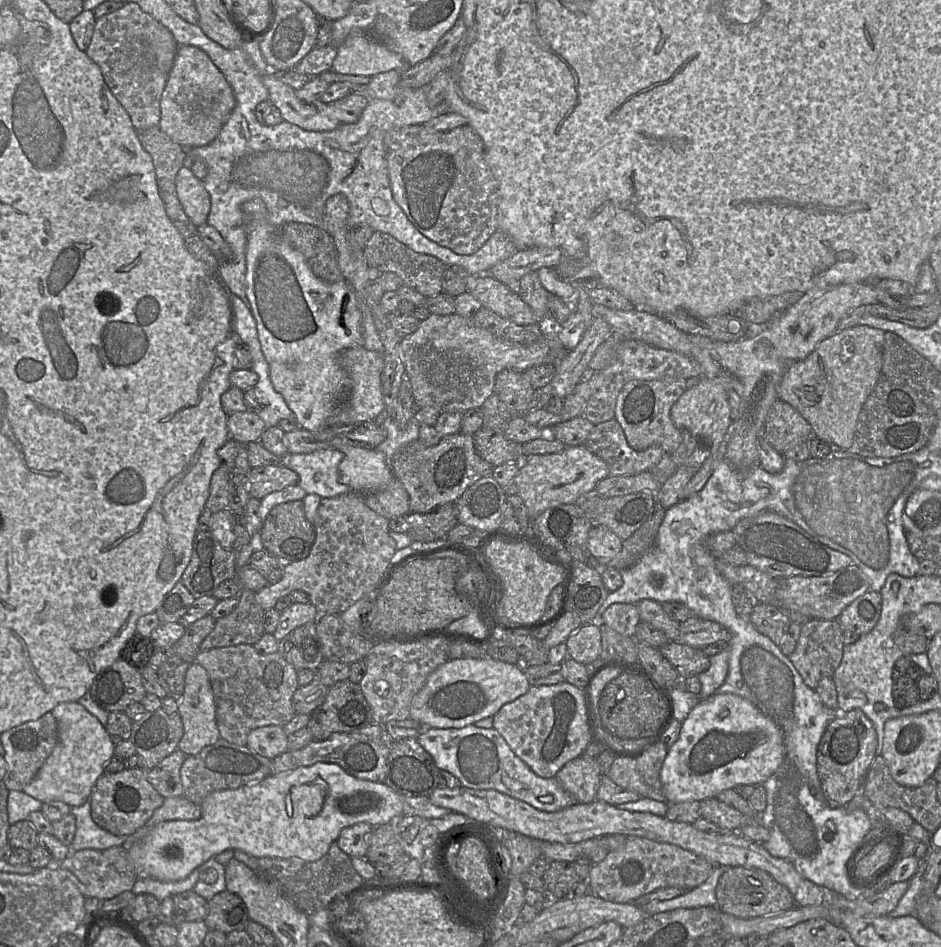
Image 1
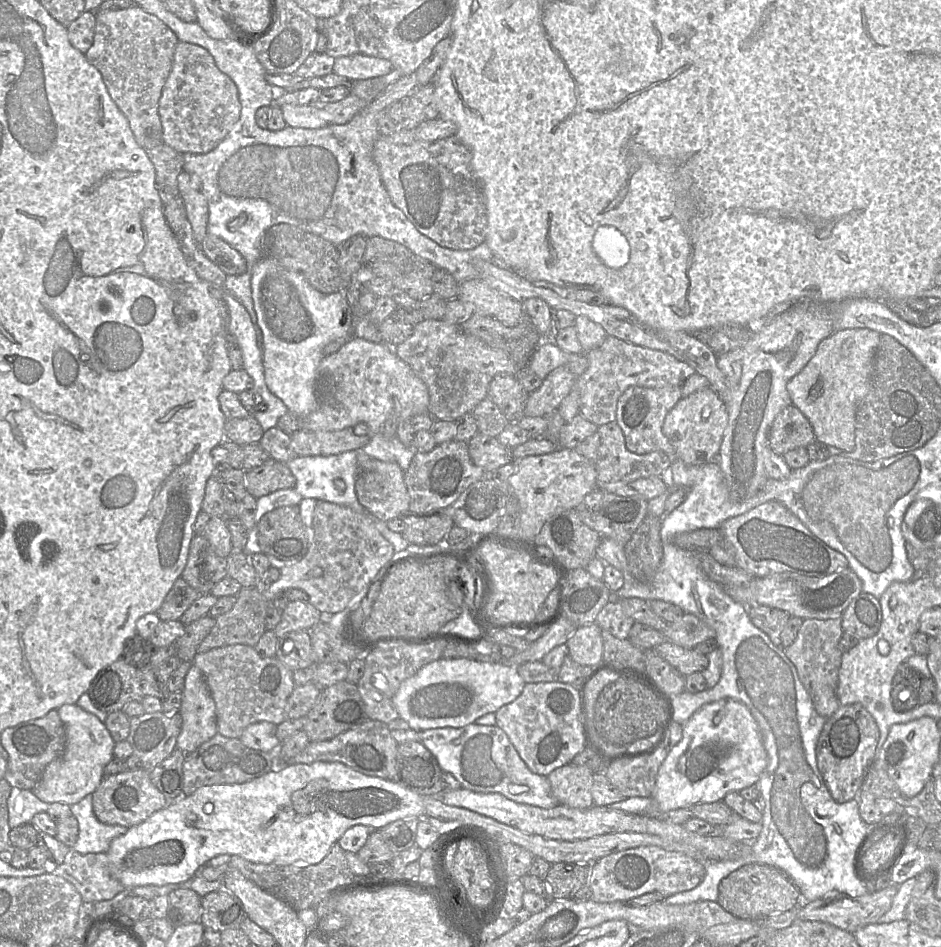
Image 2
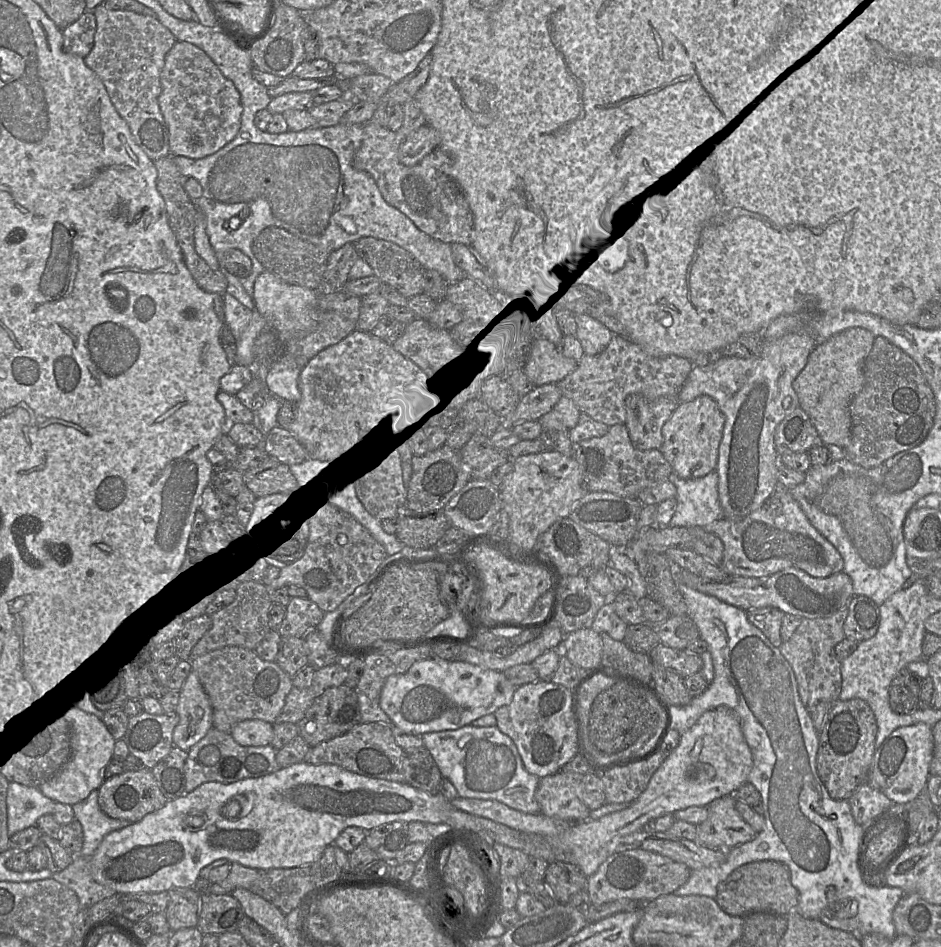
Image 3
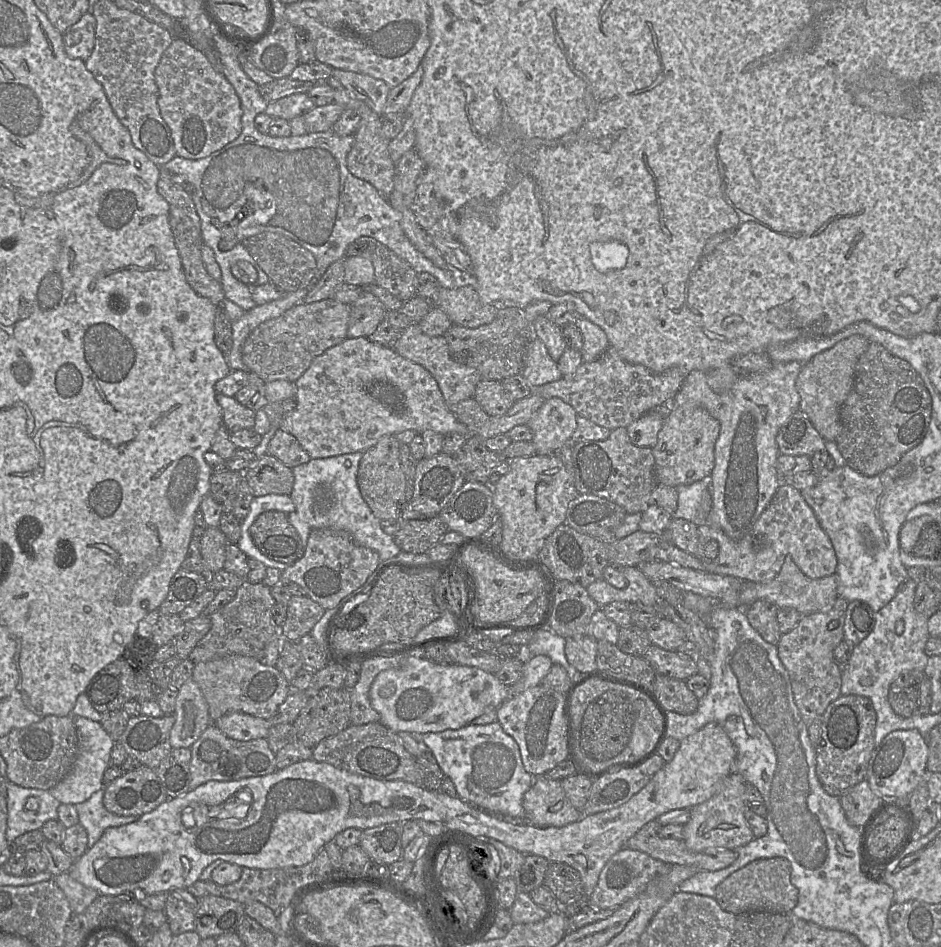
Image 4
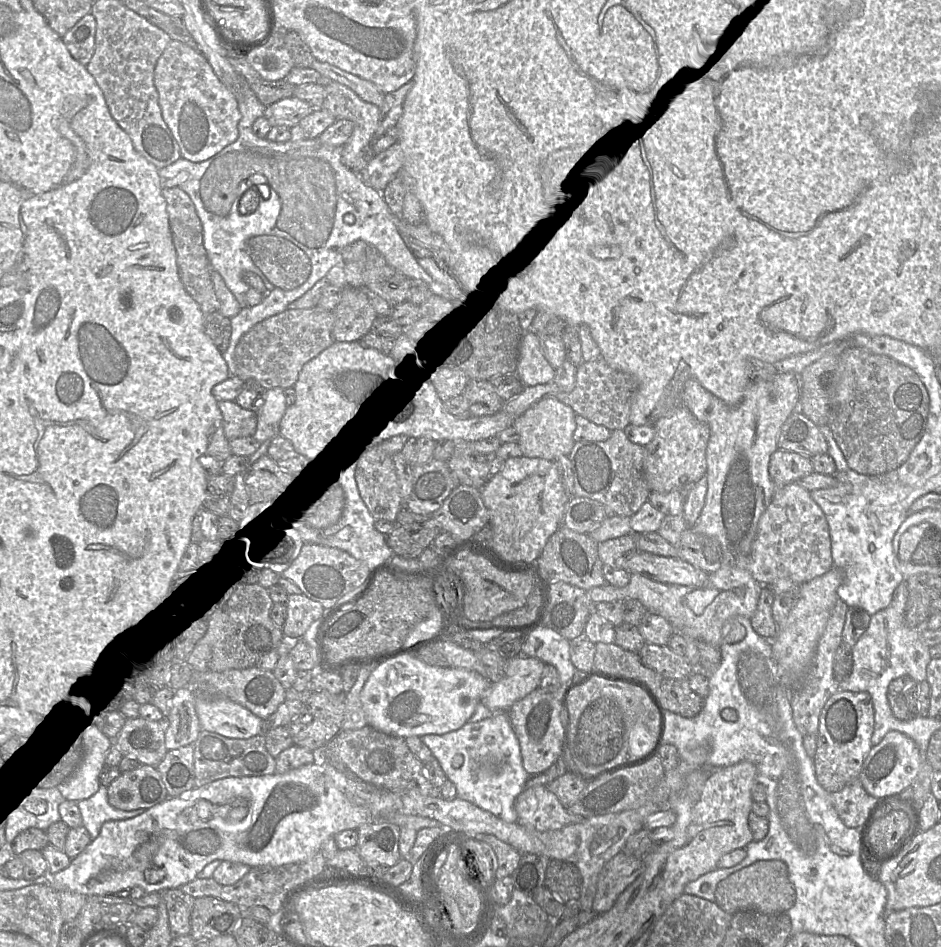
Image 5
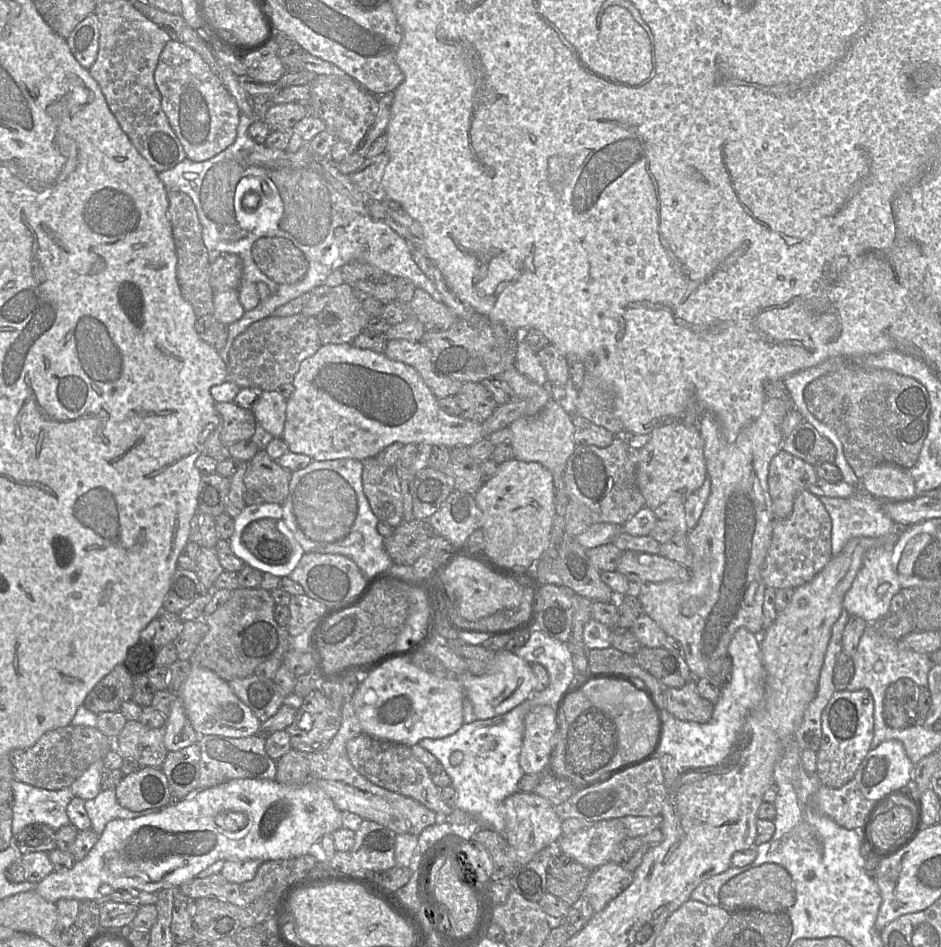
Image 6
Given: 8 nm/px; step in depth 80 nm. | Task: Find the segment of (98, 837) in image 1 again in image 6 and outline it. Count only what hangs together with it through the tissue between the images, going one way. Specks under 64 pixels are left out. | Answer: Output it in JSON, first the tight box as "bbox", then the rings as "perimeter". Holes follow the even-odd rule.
{"bbox":[84,789,159,836],"perimeter":[[[115,789],[102,790],[95,798],[84,801],[85,810],[91,820],[91,829],[100,836],[106,824],[114,819],[134,819],[156,813],[159,809],[146,809],[139,812],[122,807],[116,798]]]}

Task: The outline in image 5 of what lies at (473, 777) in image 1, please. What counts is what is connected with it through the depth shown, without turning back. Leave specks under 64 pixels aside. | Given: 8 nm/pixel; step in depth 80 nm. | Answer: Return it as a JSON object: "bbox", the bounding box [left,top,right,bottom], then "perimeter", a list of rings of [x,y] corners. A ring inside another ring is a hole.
{"bbox":[421,712,530,822],"perimeter":[[[496,712],[477,722],[467,721],[457,730],[441,735],[427,734],[421,739],[430,748],[447,778],[455,784],[456,797],[467,800],[506,822],[517,821],[514,800],[525,788],[530,775],[523,768],[520,744],[507,712]],[[456,754],[463,756],[459,768],[452,766]]]}

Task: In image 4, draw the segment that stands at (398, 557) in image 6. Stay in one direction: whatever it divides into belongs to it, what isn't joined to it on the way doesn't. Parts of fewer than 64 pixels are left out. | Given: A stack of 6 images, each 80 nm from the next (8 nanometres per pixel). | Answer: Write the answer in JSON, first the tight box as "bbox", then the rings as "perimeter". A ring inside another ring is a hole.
{"bbox":[393,504,449,554],"perimeter":[[[406,504],[399,517],[399,530],[393,535],[394,542],[403,552],[424,554],[439,543],[449,528],[439,517],[427,517]]]}

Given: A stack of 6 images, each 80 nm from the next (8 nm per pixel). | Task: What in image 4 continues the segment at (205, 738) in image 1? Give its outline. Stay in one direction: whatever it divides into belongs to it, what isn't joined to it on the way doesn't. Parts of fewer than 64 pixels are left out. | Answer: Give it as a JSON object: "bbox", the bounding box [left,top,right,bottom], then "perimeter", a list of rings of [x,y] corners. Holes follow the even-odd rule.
{"bbox":[170,679,211,748],"perimeter":[[[188,679],[178,690],[174,710],[175,723],[170,731],[172,748],[190,748],[211,723],[208,704],[197,683]]]}

